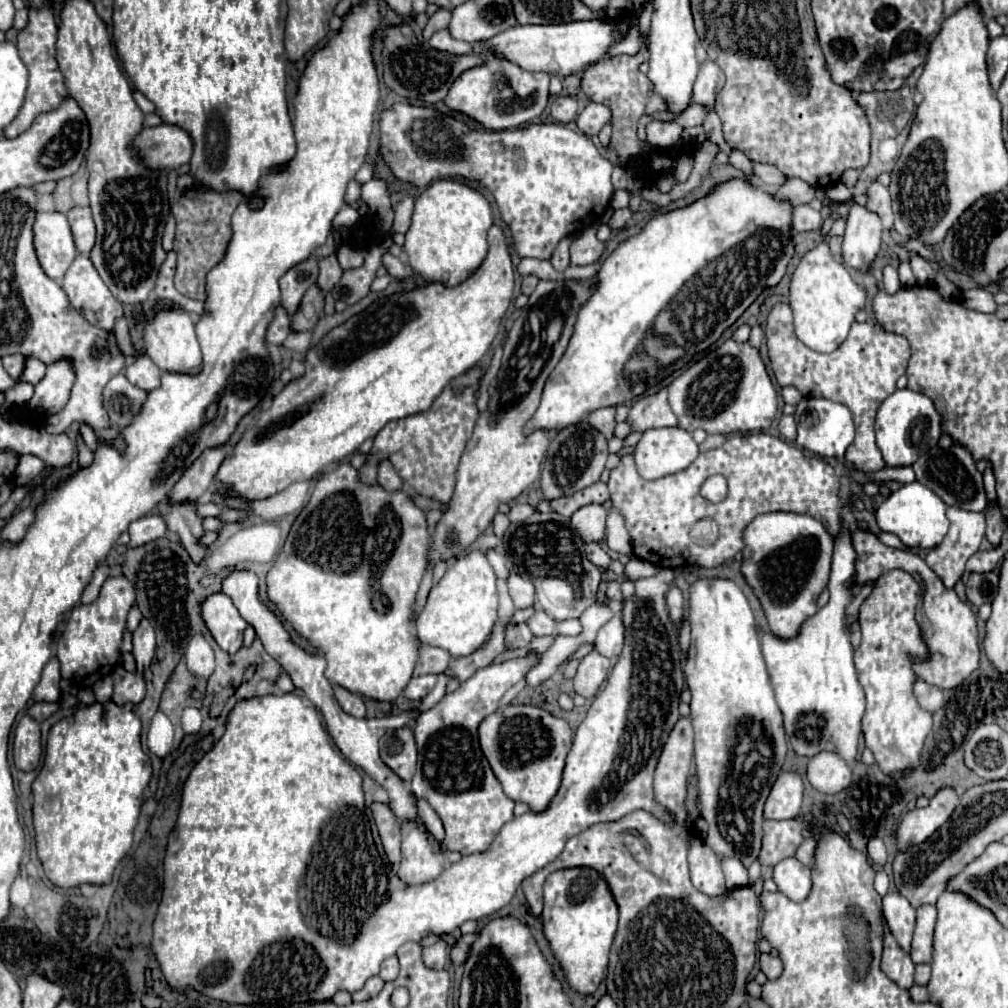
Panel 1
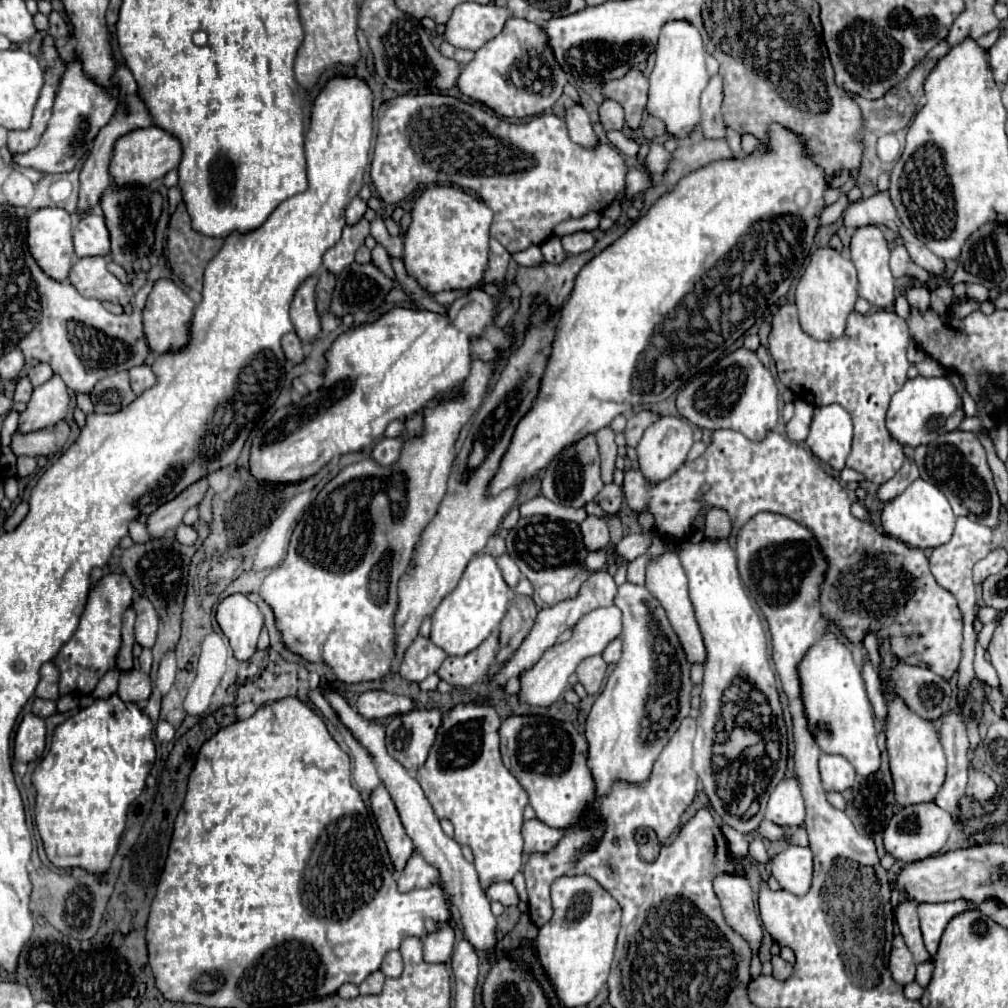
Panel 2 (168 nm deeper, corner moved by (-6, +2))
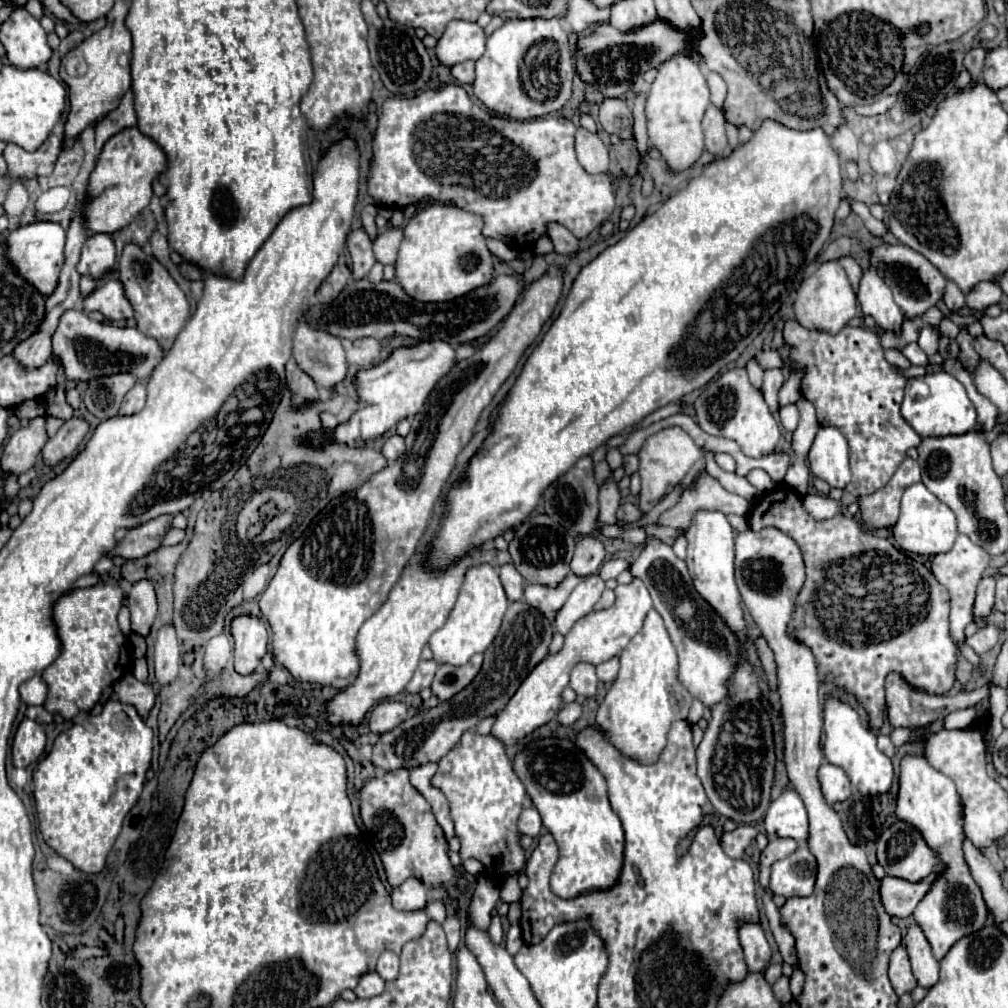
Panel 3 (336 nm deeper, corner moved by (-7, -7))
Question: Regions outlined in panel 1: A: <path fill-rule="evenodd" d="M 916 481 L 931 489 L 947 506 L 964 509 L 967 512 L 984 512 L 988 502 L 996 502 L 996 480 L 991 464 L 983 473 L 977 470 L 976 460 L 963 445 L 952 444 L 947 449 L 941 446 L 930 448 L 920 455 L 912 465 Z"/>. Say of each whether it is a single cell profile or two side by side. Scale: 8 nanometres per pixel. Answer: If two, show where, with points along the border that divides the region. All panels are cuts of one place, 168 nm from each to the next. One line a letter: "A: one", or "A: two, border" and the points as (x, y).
A: two, border (982, 473), (983, 487), (988, 501)

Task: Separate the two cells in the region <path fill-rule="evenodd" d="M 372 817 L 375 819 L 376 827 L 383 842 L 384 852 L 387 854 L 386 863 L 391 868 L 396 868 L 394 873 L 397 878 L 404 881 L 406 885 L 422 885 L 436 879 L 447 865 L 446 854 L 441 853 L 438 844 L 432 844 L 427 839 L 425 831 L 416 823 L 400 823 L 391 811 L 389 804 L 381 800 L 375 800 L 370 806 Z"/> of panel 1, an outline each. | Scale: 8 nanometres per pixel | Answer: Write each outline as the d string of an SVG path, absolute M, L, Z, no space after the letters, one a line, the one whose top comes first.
M375 800L370 809L377 825L378 835L385 848L384 852L387 854L386 863L390 864L391 868L396 868L400 866L401 862L402 823L395 817L389 804L386 805L381 800Z
M403 823L401 834L401 862L394 871L397 878L412 886L436 879L447 865L446 854L440 852L438 844L429 842L416 823Z

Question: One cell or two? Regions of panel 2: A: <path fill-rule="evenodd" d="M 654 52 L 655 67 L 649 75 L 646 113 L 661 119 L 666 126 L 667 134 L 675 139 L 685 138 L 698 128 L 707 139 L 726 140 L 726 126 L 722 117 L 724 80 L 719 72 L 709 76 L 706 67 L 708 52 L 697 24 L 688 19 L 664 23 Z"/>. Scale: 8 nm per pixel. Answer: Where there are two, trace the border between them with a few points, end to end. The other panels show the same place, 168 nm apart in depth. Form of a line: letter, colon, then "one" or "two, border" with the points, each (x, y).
A: two, border (710, 76), (699, 98), (700, 118), (698, 127)

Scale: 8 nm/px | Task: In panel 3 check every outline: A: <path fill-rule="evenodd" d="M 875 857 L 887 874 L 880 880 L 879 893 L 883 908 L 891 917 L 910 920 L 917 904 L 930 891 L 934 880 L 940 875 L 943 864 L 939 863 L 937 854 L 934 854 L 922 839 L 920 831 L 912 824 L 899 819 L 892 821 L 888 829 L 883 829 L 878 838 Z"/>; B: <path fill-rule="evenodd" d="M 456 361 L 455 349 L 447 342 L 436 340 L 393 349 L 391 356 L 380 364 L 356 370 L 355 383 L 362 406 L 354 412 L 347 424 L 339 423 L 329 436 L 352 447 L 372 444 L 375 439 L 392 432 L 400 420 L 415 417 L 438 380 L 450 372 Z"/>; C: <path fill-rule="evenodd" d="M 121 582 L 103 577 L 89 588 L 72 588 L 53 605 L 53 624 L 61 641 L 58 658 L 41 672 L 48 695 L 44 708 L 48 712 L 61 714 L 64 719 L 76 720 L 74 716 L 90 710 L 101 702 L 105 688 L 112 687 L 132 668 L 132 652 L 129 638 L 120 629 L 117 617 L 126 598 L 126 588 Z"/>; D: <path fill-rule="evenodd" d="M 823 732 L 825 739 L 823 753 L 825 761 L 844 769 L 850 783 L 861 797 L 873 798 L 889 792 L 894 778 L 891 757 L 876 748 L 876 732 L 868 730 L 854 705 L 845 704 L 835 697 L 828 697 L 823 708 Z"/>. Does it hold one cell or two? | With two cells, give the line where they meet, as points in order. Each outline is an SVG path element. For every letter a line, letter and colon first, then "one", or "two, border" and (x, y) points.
A: two, border (938, 863), (925, 877), (915, 882), (892, 875), (887, 876)
B: one
C: one
D: one

